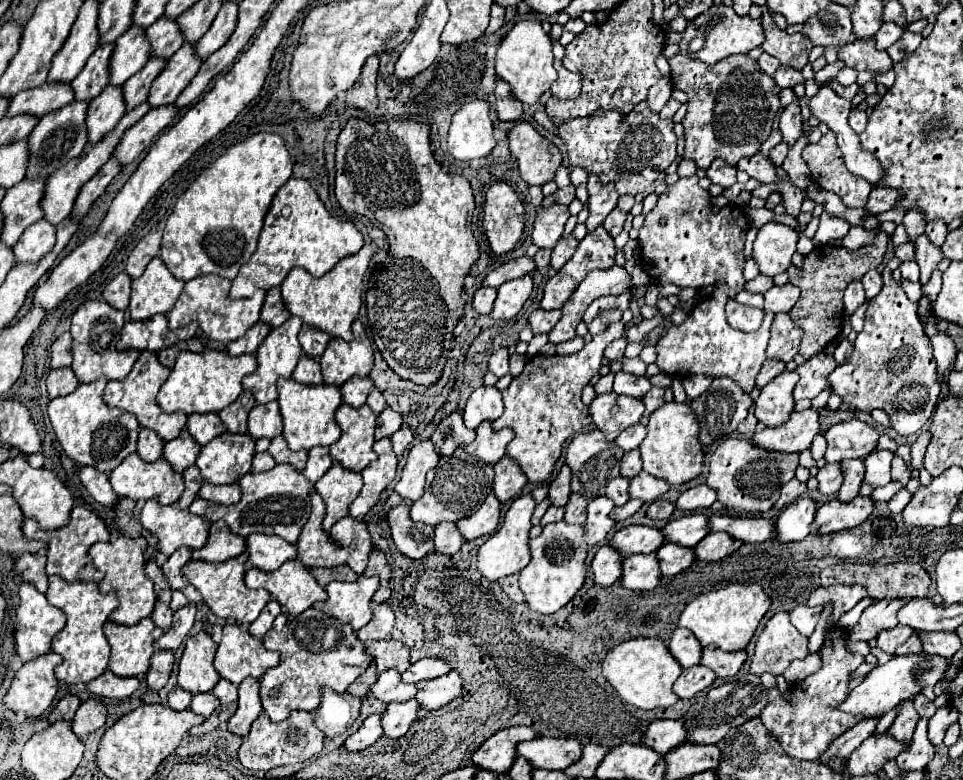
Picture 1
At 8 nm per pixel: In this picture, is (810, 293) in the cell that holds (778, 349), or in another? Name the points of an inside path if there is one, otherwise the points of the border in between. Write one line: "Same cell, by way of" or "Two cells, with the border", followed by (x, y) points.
Two cells, with the border (789, 313), (791, 318), (794, 319), (799, 328), (802, 328), (804, 332), (804, 338), (799, 346), (799, 353)

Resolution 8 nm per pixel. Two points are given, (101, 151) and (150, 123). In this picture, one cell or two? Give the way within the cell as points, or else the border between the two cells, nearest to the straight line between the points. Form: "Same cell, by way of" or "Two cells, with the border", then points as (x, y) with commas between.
Two cells, with the border (112, 157), (125, 132), (139, 122), (145, 114), (148, 114), (152, 107)

